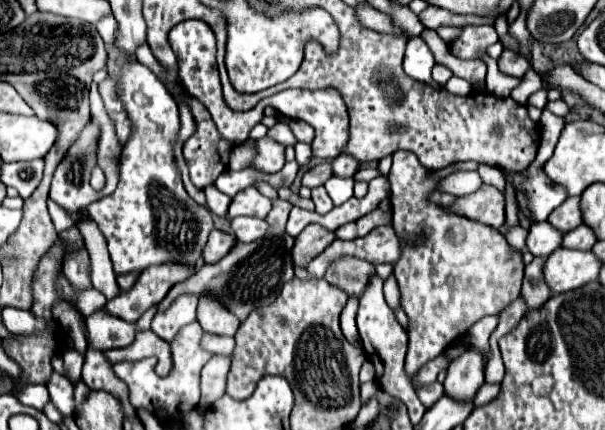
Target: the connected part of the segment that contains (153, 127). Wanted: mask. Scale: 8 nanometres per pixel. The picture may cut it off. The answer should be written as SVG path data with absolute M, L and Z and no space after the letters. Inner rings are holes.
M107 48L107 72L117 84L117 96L131 120L131 136L121 154L121 180L117 190L89 204L87 210L107 238L113 268L117 274L127 274L135 270L143 272L163 262L199 266L203 264L201 252L205 240L213 230L213 216L189 198L181 182L181 172L173 156L181 128L177 102L145 64L119 48Z

